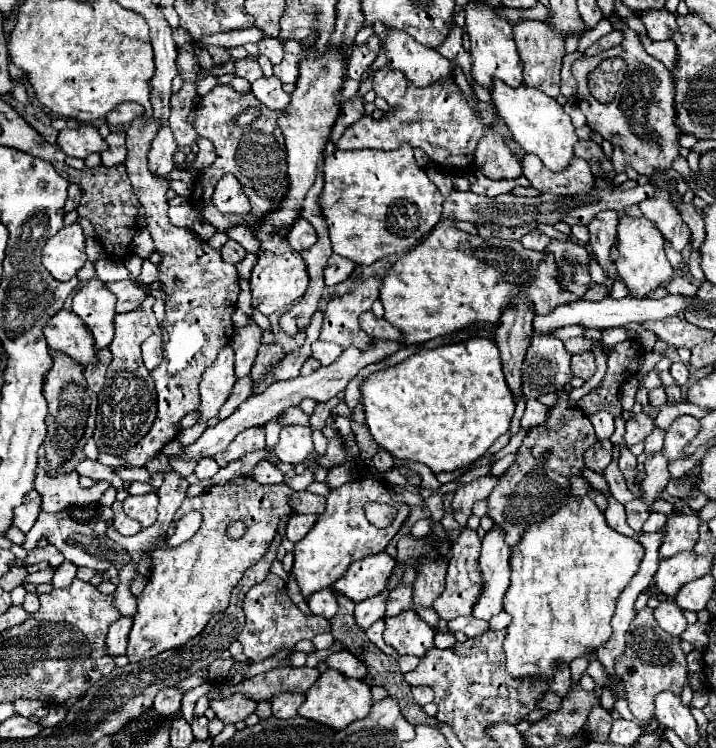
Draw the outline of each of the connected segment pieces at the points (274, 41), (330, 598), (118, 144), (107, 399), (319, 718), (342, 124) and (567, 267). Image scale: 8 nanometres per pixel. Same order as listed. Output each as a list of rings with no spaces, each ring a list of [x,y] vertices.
[[[264,38],[258,42],[258,54],[264,54],[272,64],[278,64],[278,62],[282,62],[284,50],[282,50],[282,44],[278,38]]]
[[[328,588],[318,590],[316,594],[310,594],[310,596],[306,598],[306,604],[308,604],[308,608],[312,610],[312,614],[324,616],[324,618],[328,618],[328,620],[330,620],[330,618],[336,614],[336,610],[338,610],[336,598],[334,598],[332,590],[328,590]]]
[[[112,132],[108,138],[106,138],[106,144],[108,144],[108,150],[102,152],[102,164],[112,168],[112,166],[118,166],[118,164],[124,164],[126,162],[126,136],[124,132]]]
[[[146,296],[140,308],[114,316],[116,334],[110,344],[112,362],[106,372],[104,388],[98,394],[98,416],[94,430],[94,440],[100,452],[108,452],[116,456],[124,454],[130,446],[140,442],[142,436],[146,436],[146,432],[152,428],[152,422],[156,418],[154,380],[150,378],[150,372],[140,356],[140,344],[158,330],[158,320],[154,318],[152,304],[154,298]]]
[[[326,670],[306,692],[306,702],[300,706],[298,714],[302,718],[314,720],[318,724],[330,726],[332,730],[344,730],[346,726],[350,726],[350,722],[356,722],[360,718],[366,718],[368,712],[372,708],[372,696],[370,696],[370,688],[356,678],[342,678],[340,674],[334,674],[334,670]]]
[[[358,98],[358,100],[346,100],[344,106],[342,106],[342,110],[344,110],[342,118],[338,118],[338,124],[334,124],[334,130],[332,130],[332,136],[330,136],[332,144],[336,144],[340,140],[340,136],[344,134],[344,130],[348,126],[352,126],[354,122],[358,122],[364,116],[364,102],[362,102],[362,98]]]
[[[552,240],[546,254],[554,256],[554,262],[562,274],[562,290],[570,290],[582,298],[590,288],[590,252],[576,240]]]

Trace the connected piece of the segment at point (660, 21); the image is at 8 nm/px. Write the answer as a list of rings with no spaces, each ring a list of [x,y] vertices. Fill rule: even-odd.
[[[664,8],[644,10],[644,12],[640,12],[640,20],[644,22],[648,36],[654,40],[666,40],[676,26],[676,16]]]

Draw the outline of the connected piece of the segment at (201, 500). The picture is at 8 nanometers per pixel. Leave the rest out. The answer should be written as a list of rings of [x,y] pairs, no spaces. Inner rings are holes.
[[[236,478],[230,484],[212,486],[200,496],[186,498],[182,502],[168,528],[168,538],[173,536],[174,524],[180,516],[192,508],[200,508],[204,522],[188,542],[176,548],[164,544],[150,552],[152,574],[146,588],[136,598],[138,608],[128,638],[126,656],[130,662],[136,664],[144,658],[180,648],[184,642],[198,636],[214,614],[228,608],[232,588],[242,580],[244,572],[266,554],[276,536],[280,518],[292,512],[288,504],[290,494],[292,490],[286,484],[264,486],[252,478]],[[234,520],[242,520],[248,526],[244,538],[240,540],[230,540],[226,536],[226,528]]]

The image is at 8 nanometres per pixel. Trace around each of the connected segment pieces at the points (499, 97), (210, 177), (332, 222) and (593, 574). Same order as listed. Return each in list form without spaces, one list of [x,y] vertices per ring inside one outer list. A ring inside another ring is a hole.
[[[494,80],[492,82],[492,100],[500,112],[500,116],[504,118],[504,122],[508,124],[510,132],[514,134],[514,140],[530,154],[536,154],[544,166],[548,170],[564,170],[570,160],[574,158],[574,144],[578,142],[576,136],[576,128],[570,120],[570,116],[562,110],[562,106],[546,96],[544,92],[540,92],[538,88],[520,84],[518,88],[512,88],[508,84],[504,84],[502,80]]]
[[[214,86],[206,96],[200,98],[198,102],[198,108],[196,108],[196,122],[194,122],[194,128],[198,132],[198,136],[202,138],[208,138],[214,148],[216,148],[216,162],[208,168],[204,168],[200,172],[200,176],[196,178],[194,182],[194,190],[192,190],[192,196],[190,196],[190,204],[198,210],[198,214],[202,214],[206,220],[212,222],[212,226],[218,228],[218,232],[228,232],[230,226],[236,226],[236,224],[246,224],[252,228],[254,232],[254,226],[256,224],[256,218],[260,218],[266,210],[270,210],[270,206],[278,206],[278,202],[282,202],[282,194],[286,192],[286,148],[284,148],[284,138],[282,138],[282,132],[276,124],[276,118],[278,118],[280,112],[274,112],[274,110],[268,110],[266,106],[262,106],[256,96],[252,92],[236,92],[232,86]],[[224,174],[234,174],[242,186],[244,186],[244,192],[250,200],[250,212],[248,214],[238,214],[238,216],[228,216],[228,214],[222,214],[214,204],[212,204],[212,192],[214,192],[214,186],[216,182],[224,176]]]
[[[410,146],[400,150],[336,150],[324,158],[324,188],[318,198],[322,216],[328,224],[334,254],[348,258],[356,264],[368,266],[388,254],[410,250],[422,240],[442,218],[442,194],[430,182],[426,172],[418,168]]]
[[[584,476],[570,478],[568,502],[556,514],[544,518],[542,522],[530,524],[520,542],[512,548],[512,582],[502,604],[512,616],[508,636],[504,640],[508,660],[506,668],[512,676],[524,678],[540,674],[542,678],[550,678],[556,660],[570,664],[574,658],[588,654],[588,650],[600,648],[612,634],[610,620],[614,616],[618,596],[630,584],[630,578],[638,572],[644,558],[644,548],[636,538],[628,538],[606,524],[604,512],[588,498],[590,488],[592,486]]]

